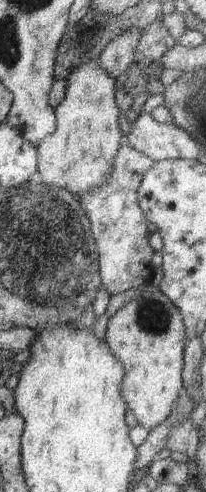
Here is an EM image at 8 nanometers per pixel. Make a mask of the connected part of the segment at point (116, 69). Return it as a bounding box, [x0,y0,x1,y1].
[98,27,142,79]

